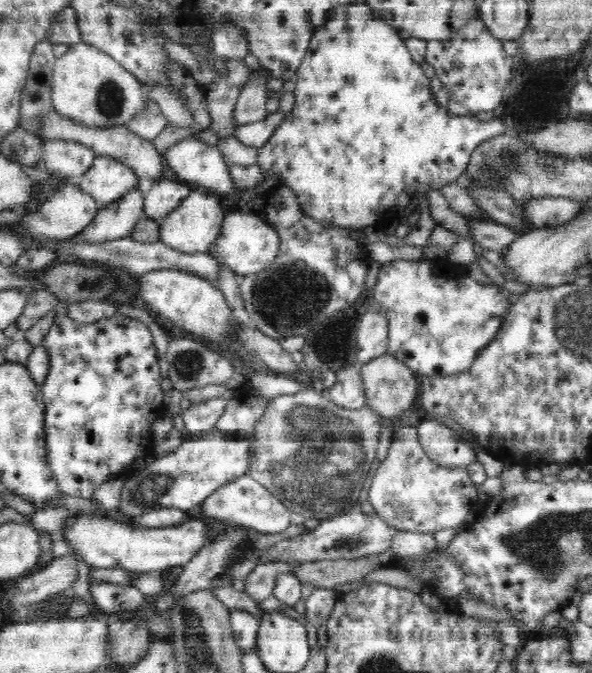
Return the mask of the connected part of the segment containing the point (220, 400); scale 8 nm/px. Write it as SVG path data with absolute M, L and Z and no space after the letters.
M218 397L193 404L182 411L184 425L189 436L202 436L203 433L213 430L226 405L227 400L224 397Z

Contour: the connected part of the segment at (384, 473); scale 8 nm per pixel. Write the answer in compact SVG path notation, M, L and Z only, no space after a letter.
M394 440L388 456L372 476L369 502L376 515L398 532L435 533L456 528L478 502L478 490L468 472L464 468L449 468L434 462L416 440Z

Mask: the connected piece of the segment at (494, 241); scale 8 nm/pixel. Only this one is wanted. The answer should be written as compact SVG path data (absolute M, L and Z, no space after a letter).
M467 219L466 226L470 227L470 236L473 242L488 250L497 250L503 253L504 246L509 246L518 238L519 234L508 226L498 224L487 219Z

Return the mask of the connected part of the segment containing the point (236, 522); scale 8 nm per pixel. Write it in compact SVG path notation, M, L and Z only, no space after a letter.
M249 474L228 482L218 488L216 493L206 498L202 504L204 513L212 520L218 520L230 527L248 527L266 534L281 533L290 526L292 512L283 499L275 498L264 486Z

